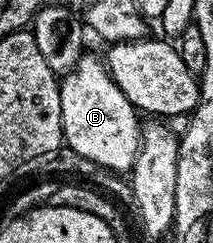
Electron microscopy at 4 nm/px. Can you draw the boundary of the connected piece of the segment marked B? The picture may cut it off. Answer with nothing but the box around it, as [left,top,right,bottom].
[60,53,142,173]

